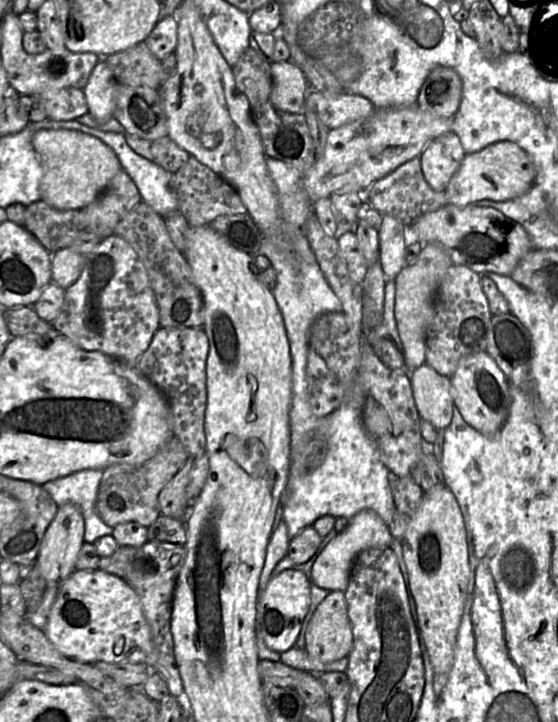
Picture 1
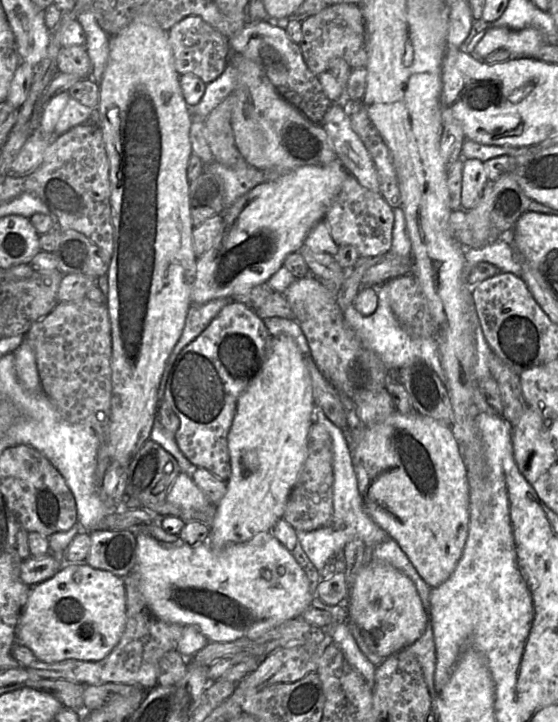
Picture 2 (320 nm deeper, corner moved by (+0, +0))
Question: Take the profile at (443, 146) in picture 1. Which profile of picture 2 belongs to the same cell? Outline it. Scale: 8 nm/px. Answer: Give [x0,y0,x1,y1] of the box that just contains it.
[461,159,489,209]

